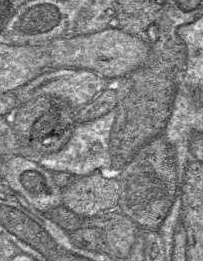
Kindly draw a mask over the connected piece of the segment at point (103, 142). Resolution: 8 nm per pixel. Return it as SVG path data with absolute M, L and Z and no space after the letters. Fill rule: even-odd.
M116 109L85 123L77 123L67 144L55 153L43 155L39 165L50 172L70 172L77 177L100 172L105 178L118 178L119 172L112 169L109 151L110 135L117 116Z

